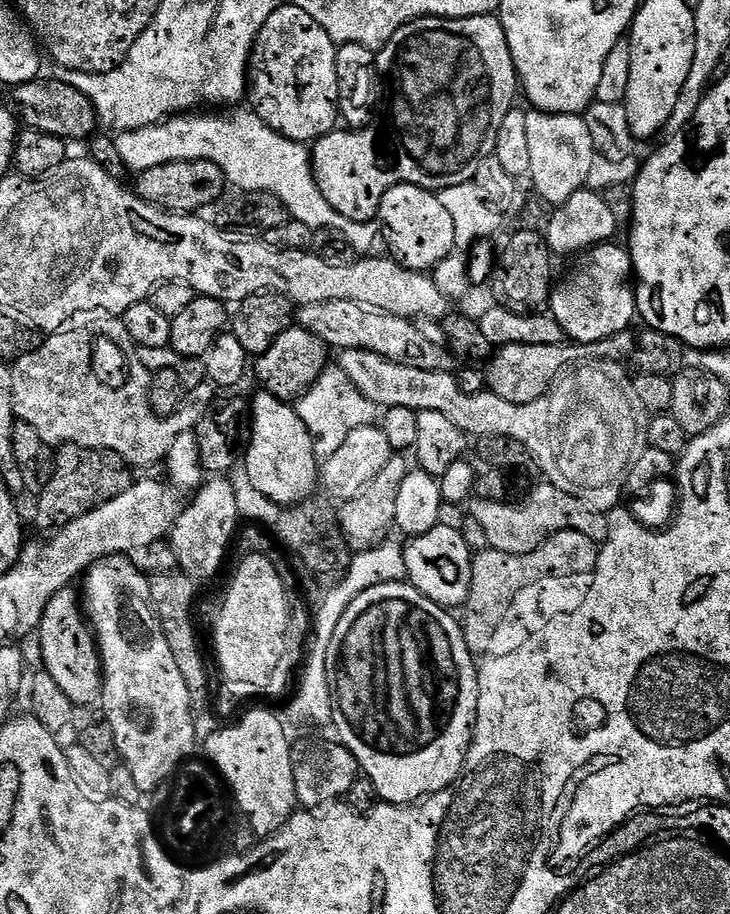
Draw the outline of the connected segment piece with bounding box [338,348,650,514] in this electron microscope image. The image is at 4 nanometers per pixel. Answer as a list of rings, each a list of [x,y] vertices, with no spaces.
[[[353,348],[343,349],[339,356],[339,368],[354,382],[363,396],[370,398],[381,409],[413,408],[416,413],[422,410],[438,410],[438,414],[446,414],[446,418],[450,418],[450,422],[454,422],[454,426],[458,426],[469,437],[514,438],[514,442],[522,442],[522,446],[530,450],[535,467],[544,471],[543,479],[547,483],[554,484],[558,490],[578,498],[595,512],[608,514],[619,505],[616,503],[626,496],[631,468],[650,447],[648,410],[642,404],[641,398],[638,398],[633,377],[628,376],[624,369],[627,367],[614,360],[586,360],[569,367],[542,398],[529,404],[515,404],[506,402],[506,398],[498,398],[498,394],[487,390],[478,394],[462,394],[452,372],[414,370],[410,366],[390,362],[373,352]]]

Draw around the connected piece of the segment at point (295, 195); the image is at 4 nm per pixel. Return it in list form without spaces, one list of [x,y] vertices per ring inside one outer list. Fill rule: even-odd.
[[[247,107],[235,110],[220,110],[217,116],[200,114],[171,115],[159,124],[139,128],[133,132],[121,132],[115,137],[118,154],[129,173],[139,174],[154,170],[166,162],[183,160],[209,160],[224,171],[225,181],[241,193],[269,192],[287,206],[293,220],[310,226],[313,230],[341,232],[348,237],[353,253],[368,254],[375,246],[382,229],[376,222],[350,222],[342,218],[318,190],[318,182],[312,173],[312,157],[305,145],[278,134],[258,114]],[[245,108],[245,109],[244,109]],[[237,111],[237,112],[236,112]]]

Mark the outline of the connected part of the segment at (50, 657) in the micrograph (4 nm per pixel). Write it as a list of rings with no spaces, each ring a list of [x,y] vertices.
[[[69,586],[56,592],[46,606],[40,619],[40,656],[44,659],[43,671],[58,682],[59,688],[70,697],[74,705],[95,705],[101,699],[104,686],[104,674],[100,662],[98,641],[86,619],[81,597],[77,589]]]

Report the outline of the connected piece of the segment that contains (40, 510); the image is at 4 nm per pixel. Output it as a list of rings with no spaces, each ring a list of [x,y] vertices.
[[[62,444],[55,449],[56,465],[52,480],[35,497],[36,524],[40,528],[55,529],[72,520],[82,518],[95,508],[118,498],[134,483],[134,472],[117,452],[107,452],[102,448],[87,448],[77,444]]]

